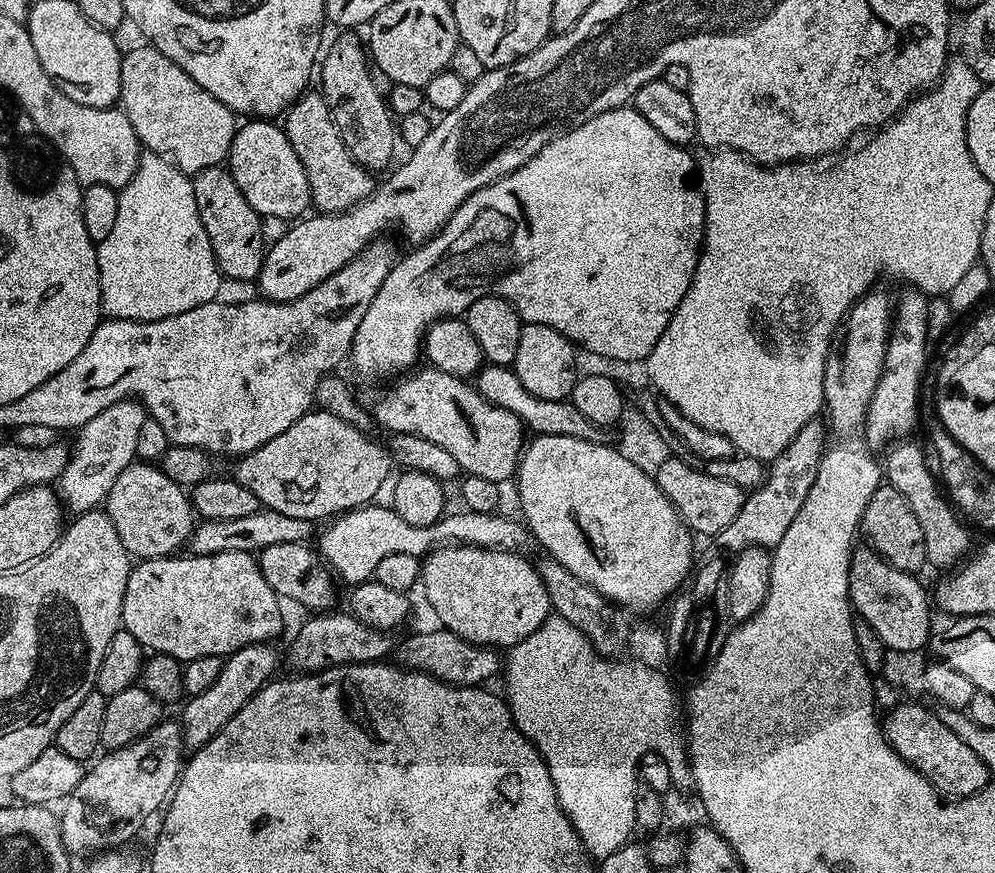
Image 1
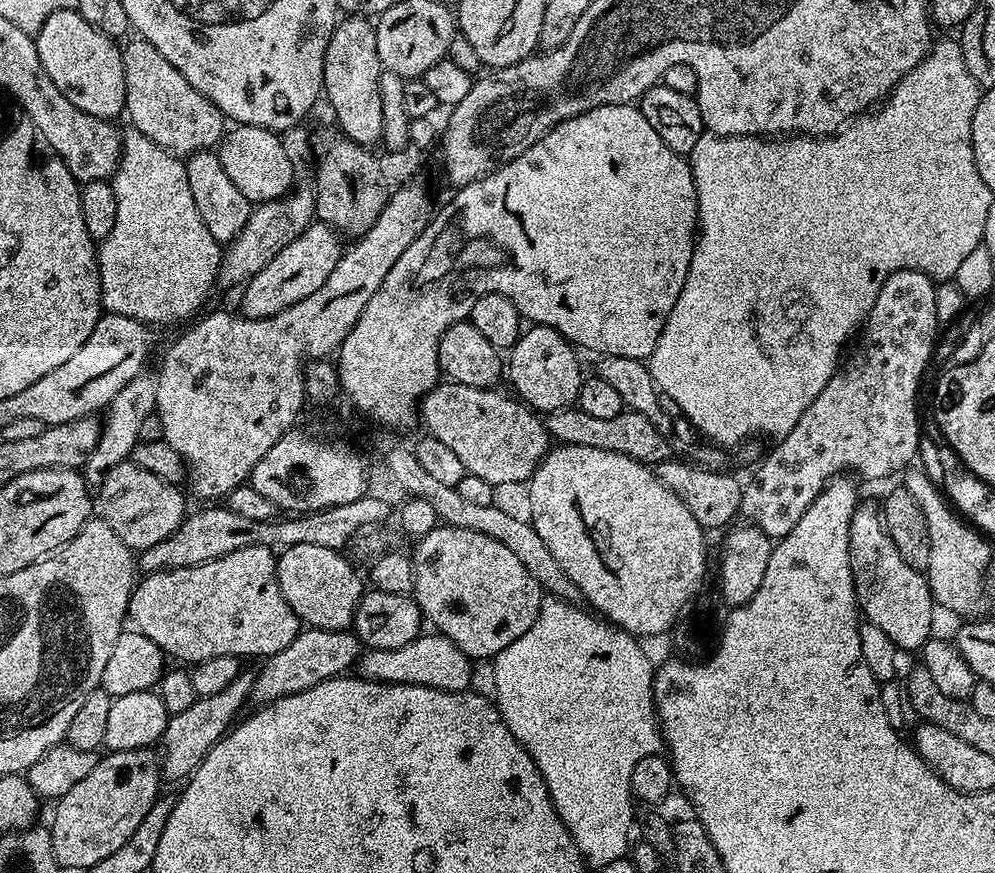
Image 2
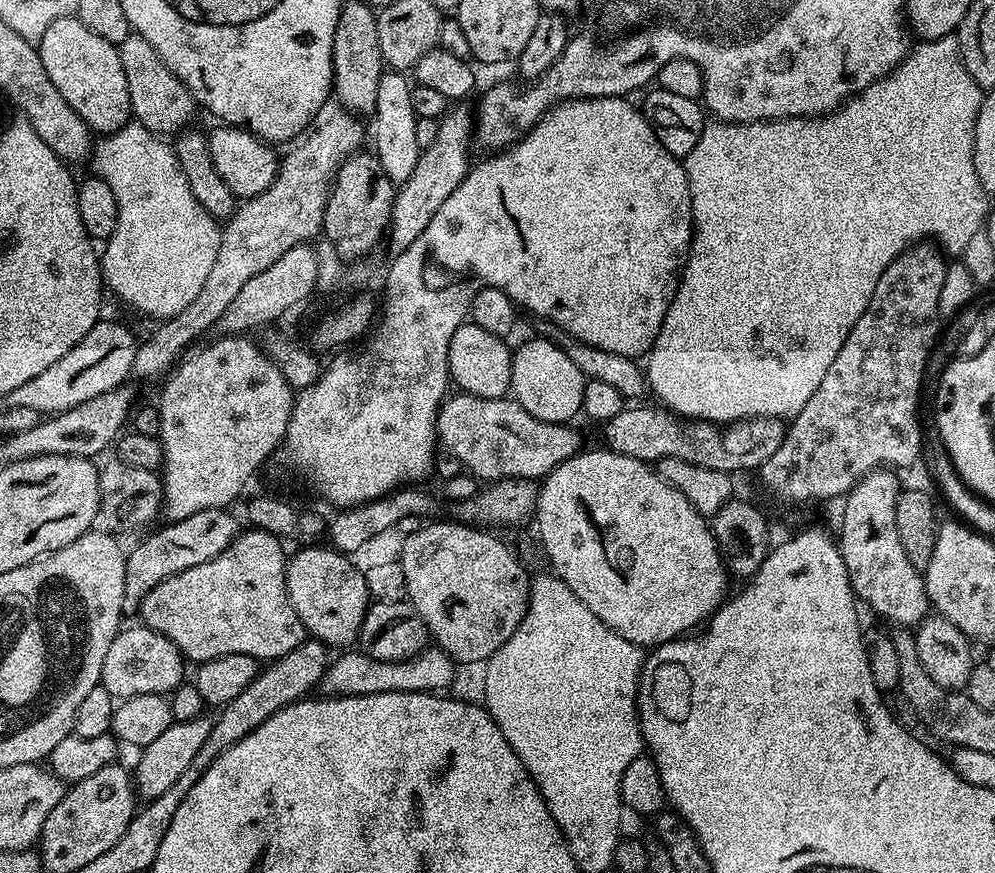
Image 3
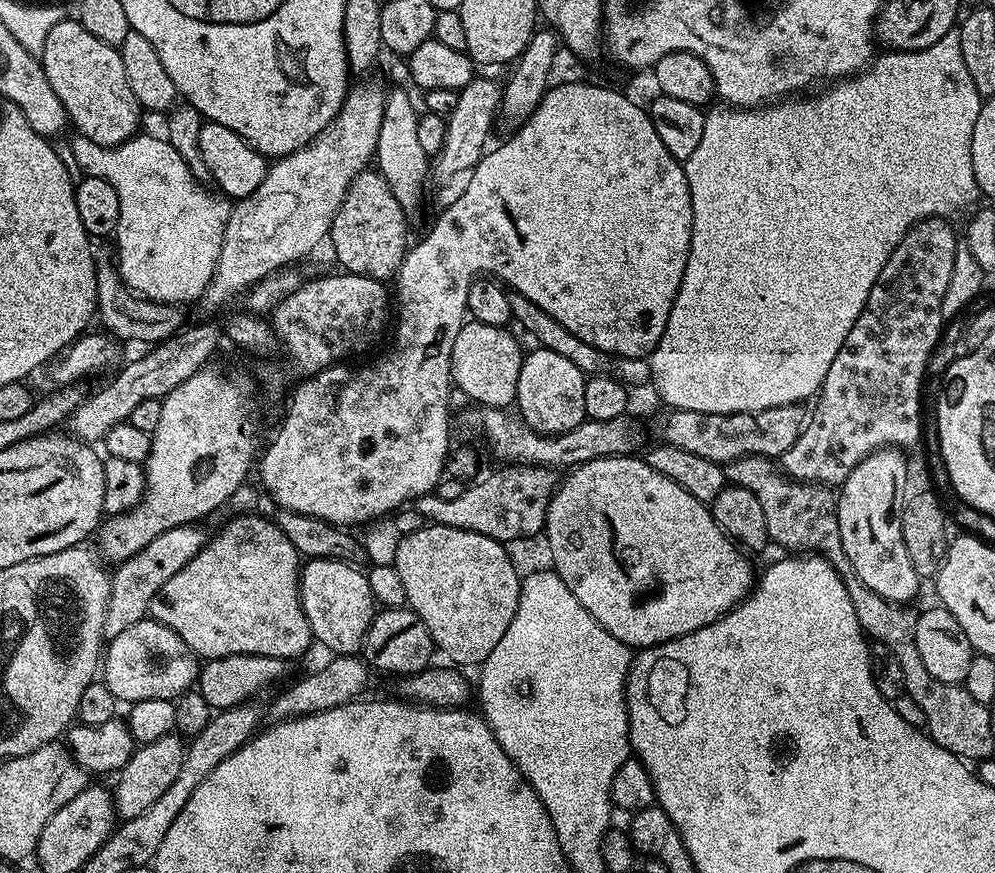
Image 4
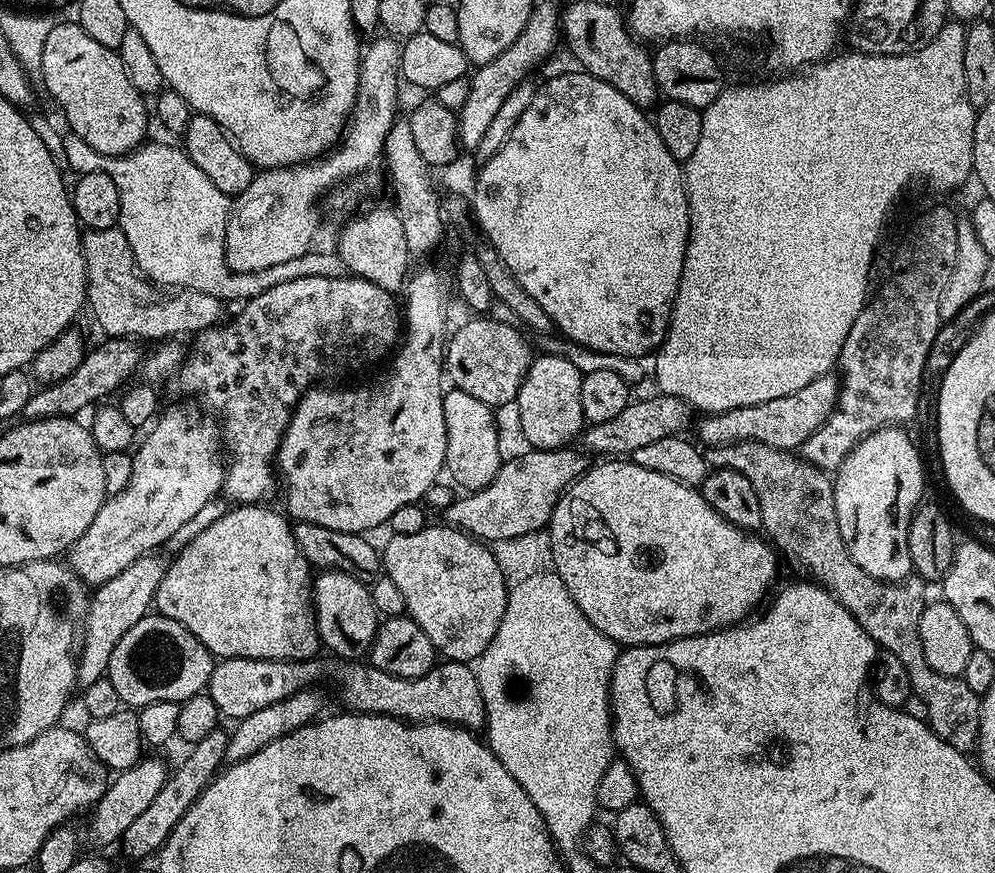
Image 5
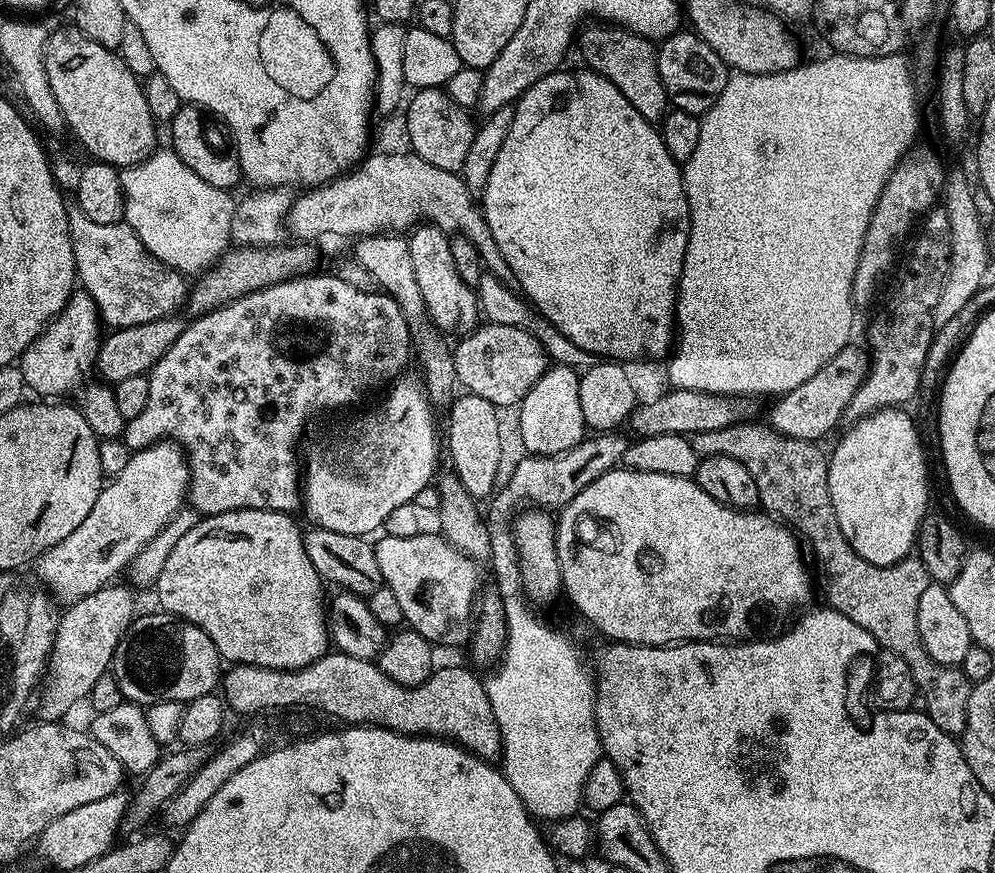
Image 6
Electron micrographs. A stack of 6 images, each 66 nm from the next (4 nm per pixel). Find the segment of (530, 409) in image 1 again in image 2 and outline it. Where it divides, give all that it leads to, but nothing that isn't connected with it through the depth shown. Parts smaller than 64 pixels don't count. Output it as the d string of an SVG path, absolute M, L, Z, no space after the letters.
M573 406L547 413L546 423L549 437L560 444L590 446L594 450L606 450L629 456L631 460L639 460L640 463L649 466L655 466L661 460L669 459L674 452L668 439L655 430L652 421L634 411L625 410L614 418L593 418L578 406Z

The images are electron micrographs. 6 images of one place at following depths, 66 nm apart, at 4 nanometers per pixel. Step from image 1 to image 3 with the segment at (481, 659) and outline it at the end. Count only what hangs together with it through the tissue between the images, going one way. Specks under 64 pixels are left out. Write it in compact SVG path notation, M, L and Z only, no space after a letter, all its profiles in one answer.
M429 646L414 658L398 662L380 662L359 650L344 650L329 663L318 685L325 697L361 696L362 694L394 694L395 692L443 693L456 680L458 665L451 656L435 646Z

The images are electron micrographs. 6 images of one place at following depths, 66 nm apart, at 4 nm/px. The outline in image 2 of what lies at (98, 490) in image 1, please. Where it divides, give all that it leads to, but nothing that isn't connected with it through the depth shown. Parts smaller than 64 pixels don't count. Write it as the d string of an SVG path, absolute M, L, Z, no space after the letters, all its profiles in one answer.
M141 374L126 382L121 388L111 393L112 401L108 404L108 417L103 417L98 446L89 454L88 461L84 463L82 475L89 485L99 485L105 474L114 466L131 457L134 446L140 443L139 428L142 421L153 416L158 398L158 386L155 375Z

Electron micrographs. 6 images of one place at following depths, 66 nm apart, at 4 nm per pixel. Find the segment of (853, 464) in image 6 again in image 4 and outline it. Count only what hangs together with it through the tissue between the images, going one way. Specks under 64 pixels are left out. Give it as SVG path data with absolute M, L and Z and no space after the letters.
M893 447L877 448L865 460L858 462L854 470L839 485L836 496L836 513L838 514L838 530L842 534L842 550L846 550L846 558L850 558L852 573L874 594L886 598L895 604L907 605L908 600L916 596L922 584L922 578L914 570L910 562L910 554L906 554L906 542L902 542L902 510L908 488L908 464L904 461L905 453Z

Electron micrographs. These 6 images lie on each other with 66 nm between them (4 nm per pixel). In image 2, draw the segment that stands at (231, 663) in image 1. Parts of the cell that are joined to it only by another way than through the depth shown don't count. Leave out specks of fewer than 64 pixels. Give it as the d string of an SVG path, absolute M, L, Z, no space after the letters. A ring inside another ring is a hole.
M242 670L235 676L230 686L218 694L210 694L196 699L194 706L182 710L177 716L169 715L168 725L162 741L162 776L165 781L180 780L192 775L192 771L206 758L206 754L216 745L224 733L233 727L240 707L249 701L255 680L253 671ZM236 716L236 717L235 717ZM233 719L233 720L232 720Z

